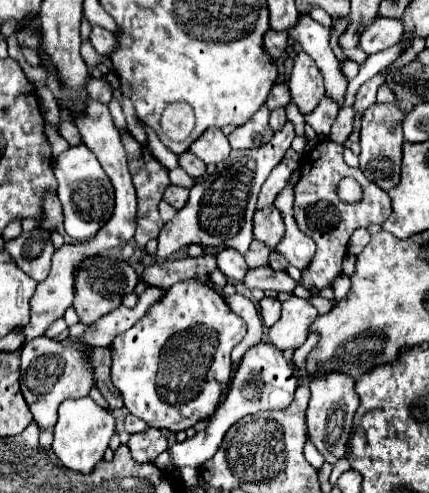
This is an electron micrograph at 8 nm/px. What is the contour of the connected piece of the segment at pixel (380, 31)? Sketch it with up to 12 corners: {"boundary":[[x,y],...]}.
{"boundary":[[376,18],[360,36],[360,48],[376,54],[400,42],[404,24]]}

